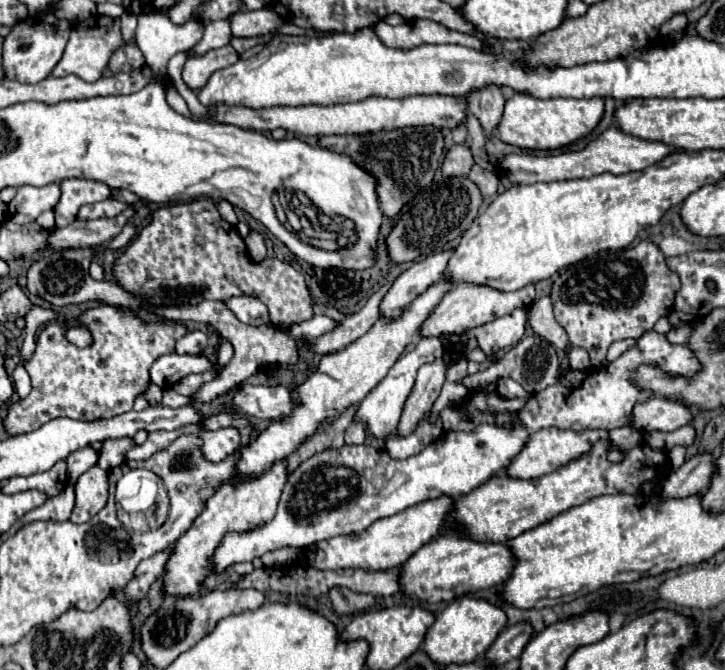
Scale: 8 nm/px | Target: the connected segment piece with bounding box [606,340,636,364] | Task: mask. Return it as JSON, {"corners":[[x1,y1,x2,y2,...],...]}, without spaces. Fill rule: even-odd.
{"corners":[[624,340,624,342,616,342,610,346,608,350,608,356,606,356,606,364,612,364,612,360,616,360,624,350,628,350,630,346,634,346,636,340]]}

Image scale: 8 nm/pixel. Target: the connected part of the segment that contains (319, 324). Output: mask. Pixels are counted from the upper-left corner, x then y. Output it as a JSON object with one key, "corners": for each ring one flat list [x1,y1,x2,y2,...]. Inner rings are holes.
{"corners":[[314,316,312,320,304,320,300,324,290,324,286,328,286,332,296,340,304,340,304,338,316,338,316,336,332,330,334,326,336,326,336,322,330,320,328,316]]}

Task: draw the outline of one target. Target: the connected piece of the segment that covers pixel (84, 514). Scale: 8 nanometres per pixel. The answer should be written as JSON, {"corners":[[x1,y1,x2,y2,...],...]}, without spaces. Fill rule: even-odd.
{"corners":[[92,466,76,482,76,506,70,516,72,522,88,522,100,512,100,502,108,498,108,472]]}

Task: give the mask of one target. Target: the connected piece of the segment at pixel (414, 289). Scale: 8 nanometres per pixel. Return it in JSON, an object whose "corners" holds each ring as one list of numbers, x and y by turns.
{"corners":[[436,252,420,262,414,262,406,272,402,272,380,300,380,316,396,316,400,308,408,308,420,292,426,292,436,280,440,280,450,254,452,252]]}

